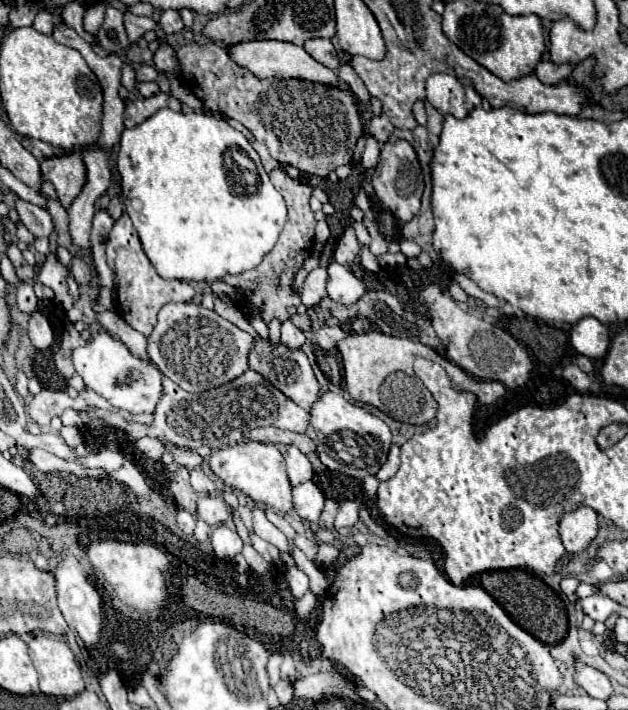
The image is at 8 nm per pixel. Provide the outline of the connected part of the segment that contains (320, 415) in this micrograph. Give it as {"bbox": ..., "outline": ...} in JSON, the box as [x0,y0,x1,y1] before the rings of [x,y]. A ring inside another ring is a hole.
{"bbox":[309,392,391,480],"outline":[[[323,392],[313,402],[309,414],[311,426],[315,428],[319,438],[317,454],[329,470],[337,470],[363,480],[367,474],[377,474],[379,468],[385,464],[391,446],[391,430],[381,418],[373,416],[361,406],[347,402],[341,394],[333,392]]]}

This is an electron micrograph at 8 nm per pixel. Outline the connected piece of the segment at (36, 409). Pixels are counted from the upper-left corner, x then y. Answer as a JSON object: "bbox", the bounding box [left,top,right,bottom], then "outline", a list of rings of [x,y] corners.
{"bbox":[27,390,73,426],"outline":[[[41,390],[37,396],[31,398],[27,412],[31,420],[35,420],[41,426],[49,426],[53,416],[61,416],[67,408],[73,408],[73,400],[67,396],[67,392],[59,390]]]}

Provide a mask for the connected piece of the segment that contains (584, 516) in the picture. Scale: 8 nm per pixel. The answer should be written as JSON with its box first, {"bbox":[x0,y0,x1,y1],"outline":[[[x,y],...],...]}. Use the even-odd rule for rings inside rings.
{"bbox":[559,506,599,554],"outline":[[[581,506],[569,514],[565,514],[561,518],[559,524],[559,532],[561,532],[561,540],[567,548],[567,552],[577,554],[581,550],[587,550],[587,546],[597,538],[599,532],[599,524],[597,524],[597,512]]]}

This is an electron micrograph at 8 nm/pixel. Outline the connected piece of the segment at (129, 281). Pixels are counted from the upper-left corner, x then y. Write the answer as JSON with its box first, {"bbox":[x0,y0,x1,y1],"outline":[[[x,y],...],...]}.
{"bbox":[105,214,195,336],"outline":[[[123,214],[119,220],[115,220],[115,226],[109,232],[109,238],[105,242],[107,250],[107,264],[115,274],[117,284],[117,300],[119,300],[119,312],[125,318],[129,326],[149,336],[153,326],[157,324],[157,312],[167,302],[189,302],[195,294],[193,286],[181,280],[163,280],[153,264],[149,262],[145,250],[141,248],[137,230],[131,224],[131,218]]]}

